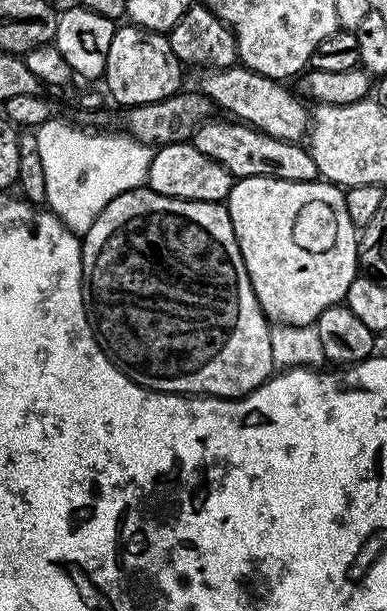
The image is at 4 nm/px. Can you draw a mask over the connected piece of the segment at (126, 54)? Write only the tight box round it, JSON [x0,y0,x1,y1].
[104,23,184,107]

